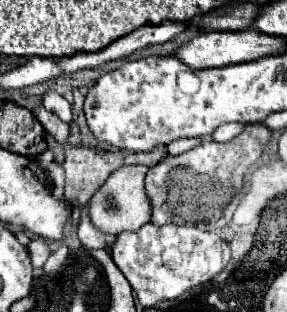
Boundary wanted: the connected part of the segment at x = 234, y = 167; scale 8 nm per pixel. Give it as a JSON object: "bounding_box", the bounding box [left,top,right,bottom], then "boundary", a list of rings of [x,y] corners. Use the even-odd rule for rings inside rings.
{"bounding_box":[146,124,270,225],"boundary":[[[254,124],[236,135],[232,141],[216,143],[212,139],[204,139],[202,145],[182,155],[164,157],[146,175],[146,191],[152,203],[152,223],[196,225],[196,221],[212,223],[220,219],[230,199],[242,191],[242,177],[246,169],[250,169],[260,159],[270,140],[270,130]]]}

